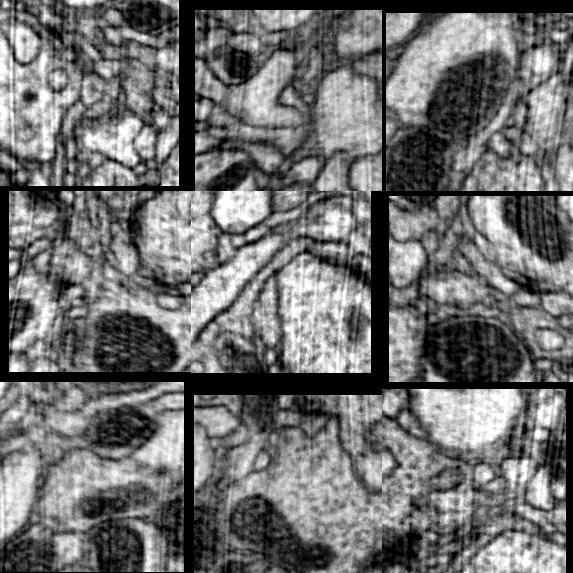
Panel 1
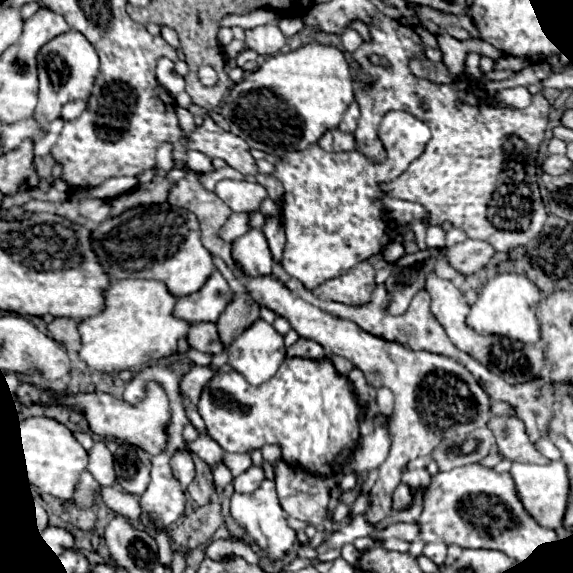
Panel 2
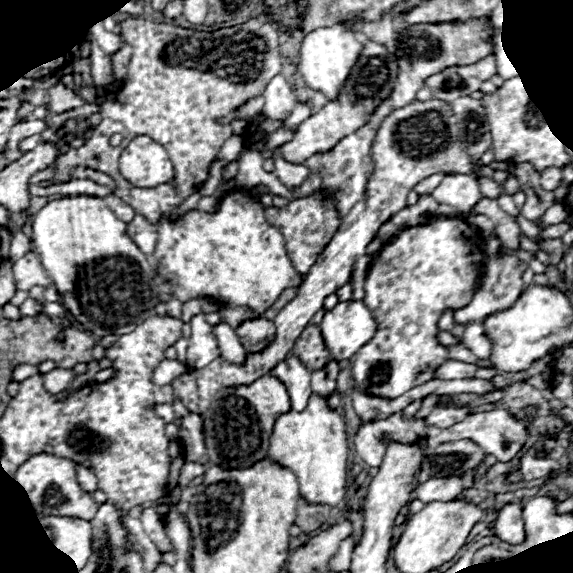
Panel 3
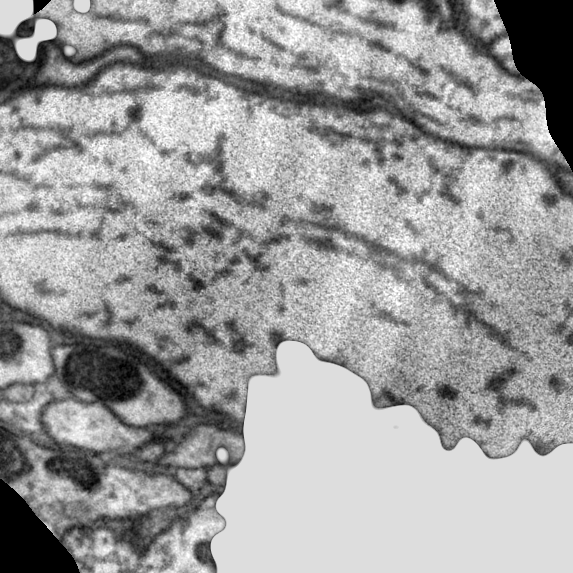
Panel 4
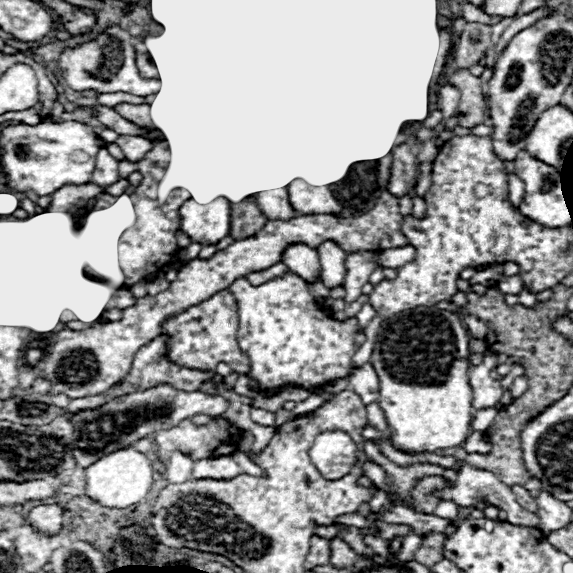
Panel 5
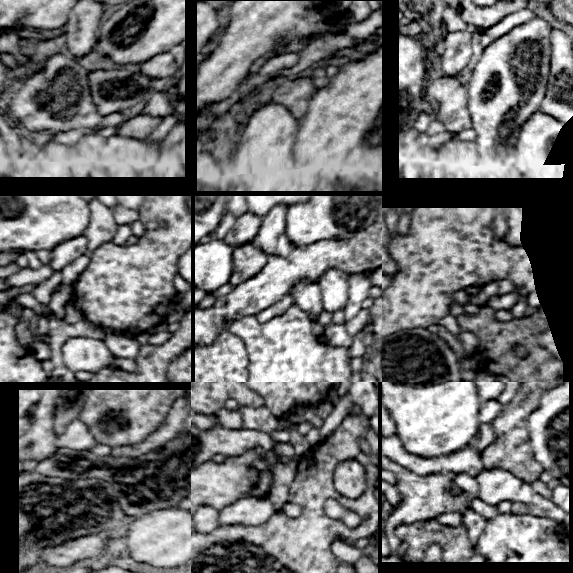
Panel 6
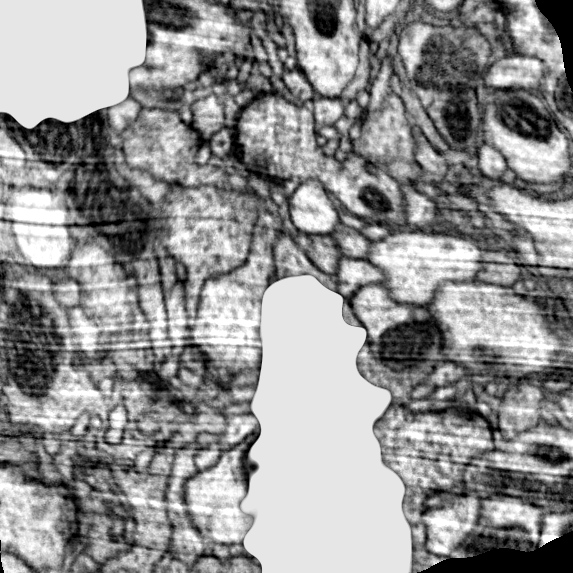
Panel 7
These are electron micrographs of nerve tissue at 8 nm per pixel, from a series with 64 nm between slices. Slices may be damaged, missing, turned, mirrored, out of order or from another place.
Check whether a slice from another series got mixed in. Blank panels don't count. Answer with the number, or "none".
4

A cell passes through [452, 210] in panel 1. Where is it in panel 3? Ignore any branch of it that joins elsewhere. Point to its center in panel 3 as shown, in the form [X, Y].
[190, 436]

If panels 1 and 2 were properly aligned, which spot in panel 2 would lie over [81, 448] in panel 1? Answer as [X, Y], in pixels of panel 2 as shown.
[551, 385]

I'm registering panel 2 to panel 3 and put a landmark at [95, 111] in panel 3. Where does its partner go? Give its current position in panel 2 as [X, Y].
[448, 84]

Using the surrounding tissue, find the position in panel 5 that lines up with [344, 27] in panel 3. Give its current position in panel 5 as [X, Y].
[97, 493]

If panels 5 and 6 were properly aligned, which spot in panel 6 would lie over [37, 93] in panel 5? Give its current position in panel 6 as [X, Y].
[0, 137]

